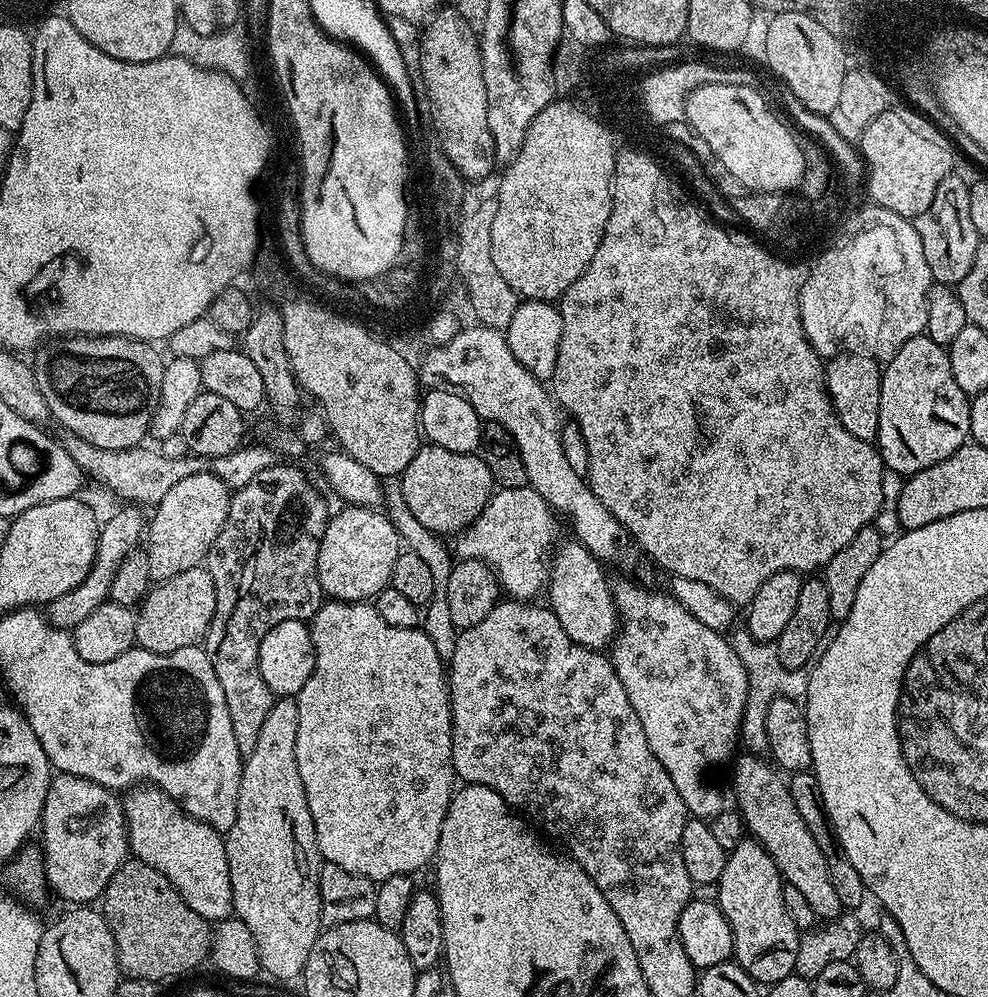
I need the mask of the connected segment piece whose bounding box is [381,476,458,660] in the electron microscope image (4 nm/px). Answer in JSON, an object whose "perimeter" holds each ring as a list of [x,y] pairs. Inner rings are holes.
{"perimeter":[[[385,476],[381,479],[382,487],[382,508],[387,516],[388,521],[395,528],[398,533],[401,543],[409,552],[418,555],[418,558],[425,560],[429,571],[433,573],[434,588],[436,594],[431,603],[429,603],[424,610],[422,618],[422,626],[428,637],[435,644],[441,659],[451,659],[453,654],[453,647],[456,644],[458,630],[454,627],[450,619],[450,608],[448,602],[448,584],[450,574],[452,573],[452,565],[454,563],[454,556],[451,549],[441,541],[443,540],[437,533],[427,530],[426,526],[422,525],[418,518],[410,511],[410,506],[406,505],[406,500],[402,495],[402,486],[399,476]]]}

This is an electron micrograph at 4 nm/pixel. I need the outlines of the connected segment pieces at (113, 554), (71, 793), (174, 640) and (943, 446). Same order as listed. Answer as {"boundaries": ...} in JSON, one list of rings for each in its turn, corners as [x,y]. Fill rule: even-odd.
{"boundaries":[[[[120,506],[120,509],[105,524],[103,521],[96,538],[96,557],[92,563],[90,574],[86,574],[86,578],[82,578],[82,582],[78,582],[78,586],[74,586],[74,590],[66,590],[66,594],[54,598],[46,606],[46,615],[57,628],[74,629],[78,626],[78,622],[90,618],[90,614],[94,614],[94,610],[98,610],[98,606],[109,603],[110,586],[114,582],[114,574],[118,570],[121,558],[126,553],[133,551],[139,545],[136,543],[139,540],[141,543],[142,537],[145,535],[146,516],[140,512],[143,511],[136,506]]],[[[61,772],[53,775],[52,785],[46,794],[44,812],[40,816],[39,831],[44,832],[44,873],[48,887],[72,906],[88,906],[104,895],[110,878],[129,859],[128,824],[124,820],[124,805],[121,797],[111,788],[103,788],[98,782],[78,778],[74,774]]],[[[207,567],[182,570],[174,578],[159,581],[144,597],[136,612],[136,643],[158,654],[197,647],[207,637],[215,609],[216,587]]],[[[926,334],[910,338],[883,365],[880,374],[880,405],[878,406],[878,445],[880,459],[889,473],[921,472],[954,455],[970,436],[970,398],[954,382],[954,370],[950,370],[947,347],[934,342]]]]}

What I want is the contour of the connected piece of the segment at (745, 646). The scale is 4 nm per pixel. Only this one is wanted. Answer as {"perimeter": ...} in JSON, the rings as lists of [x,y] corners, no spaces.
{"perimeter":[[[740,630],[736,640],[734,636],[734,647],[738,658],[742,658],[742,666],[746,668],[748,675],[748,693],[746,694],[746,710],[740,723],[739,739],[742,741],[749,753],[764,754],[768,752],[766,742],[766,710],[770,710],[770,702],[774,698],[785,696],[797,702],[803,701],[808,695],[808,672],[802,668],[787,668],[782,666],[775,647],[767,640],[755,640],[749,636],[747,631]]]}

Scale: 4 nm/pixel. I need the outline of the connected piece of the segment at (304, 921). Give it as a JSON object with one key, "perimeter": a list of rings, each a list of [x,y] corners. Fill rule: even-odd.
{"perimeter":[[[273,699],[270,714],[258,733],[258,746],[242,764],[242,787],[238,818],[224,836],[226,862],[230,866],[232,907],[235,915],[254,934],[260,966],[265,973],[280,980],[292,980],[303,973],[306,958],[322,931],[320,923],[320,866],[322,857],[314,834],[314,822],[310,818],[310,806],[306,802],[306,790],[302,786],[302,774],[298,774],[296,743],[298,742],[298,706],[295,699]]]}

